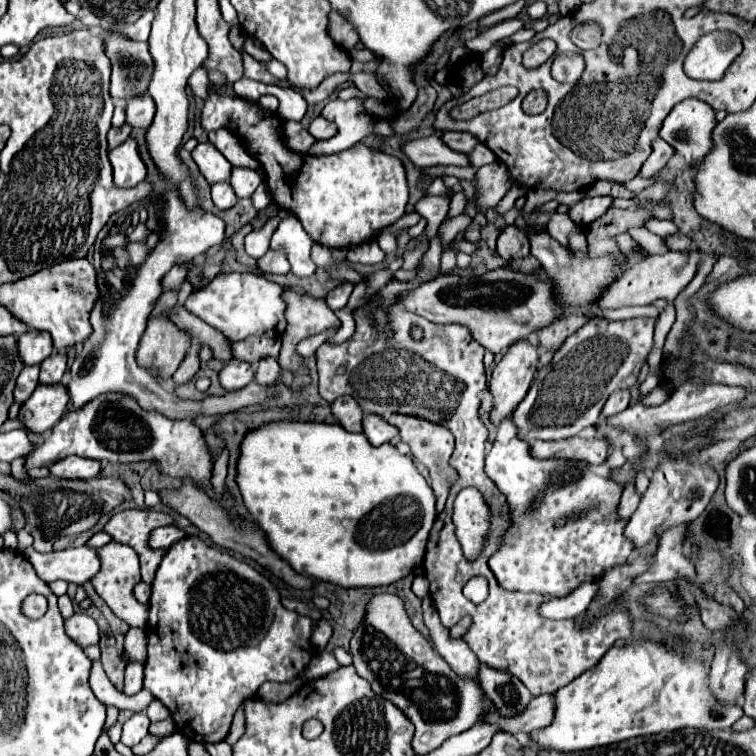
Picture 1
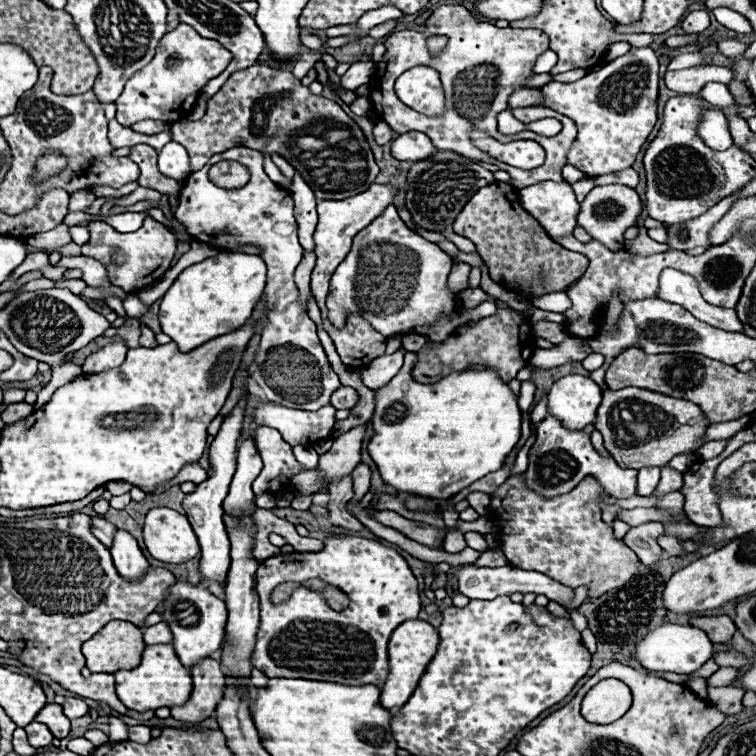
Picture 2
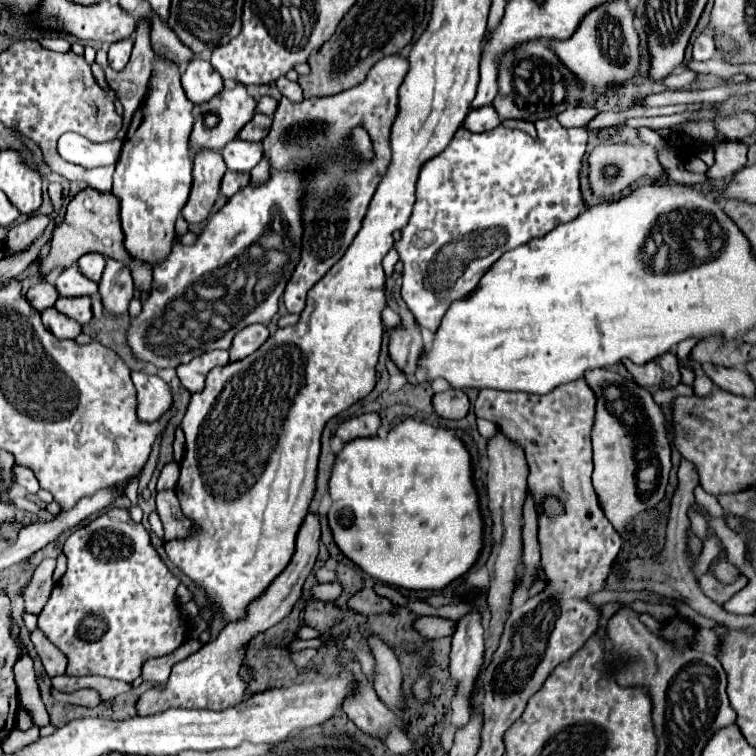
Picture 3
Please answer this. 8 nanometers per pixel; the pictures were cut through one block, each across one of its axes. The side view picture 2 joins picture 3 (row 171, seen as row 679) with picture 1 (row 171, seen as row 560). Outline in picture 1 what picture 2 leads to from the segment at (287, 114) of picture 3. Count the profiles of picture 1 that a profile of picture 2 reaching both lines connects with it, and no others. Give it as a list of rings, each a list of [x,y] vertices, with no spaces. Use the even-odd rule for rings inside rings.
[[[210,88],[204,98],[200,126],[206,132],[218,128],[232,130],[260,162],[264,184],[274,204],[294,214],[308,236],[320,246],[350,250],[368,240],[376,240],[380,230],[404,216],[408,206],[408,184],[400,158],[368,148],[362,142],[330,156],[298,154],[286,146],[282,122],[276,116],[276,112],[264,110],[258,102]]]

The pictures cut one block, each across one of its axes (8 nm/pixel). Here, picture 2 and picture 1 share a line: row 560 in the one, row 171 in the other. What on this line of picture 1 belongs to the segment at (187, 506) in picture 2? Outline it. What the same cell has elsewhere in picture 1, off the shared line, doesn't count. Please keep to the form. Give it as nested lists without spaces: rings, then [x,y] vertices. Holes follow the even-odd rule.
[[[210,142],[198,144],[198,146],[192,150],[192,158],[194,158],[194,162],[198,164],[202,176],[204,176],[210,184],[230,180],[232,164],[230,164]]]

